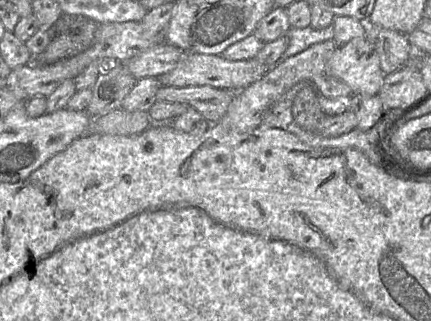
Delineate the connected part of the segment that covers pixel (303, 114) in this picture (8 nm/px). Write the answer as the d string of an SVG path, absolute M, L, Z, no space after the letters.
M305 84L292 103L294 122L313 134L335 137L357 127L357 117L352 111L342 114L326 114L321 109L312 85Z

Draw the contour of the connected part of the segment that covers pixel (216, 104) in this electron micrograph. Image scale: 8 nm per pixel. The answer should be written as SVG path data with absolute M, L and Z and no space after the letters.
M161 86L156 102L186 103L195 107L209 123L216 123L225 115L236 92L211 86Z

